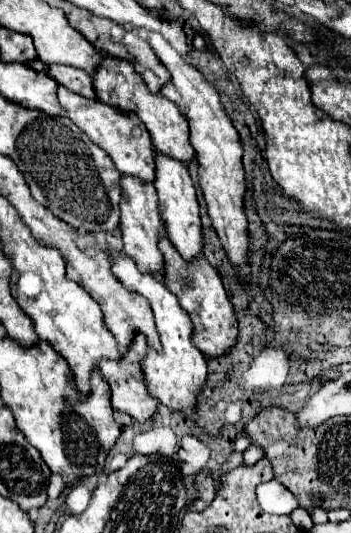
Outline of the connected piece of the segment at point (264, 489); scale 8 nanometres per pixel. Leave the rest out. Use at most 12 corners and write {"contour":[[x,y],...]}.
{"contour":[[277,480],[257,486],[267,514],[291,514],[297,500]]}

